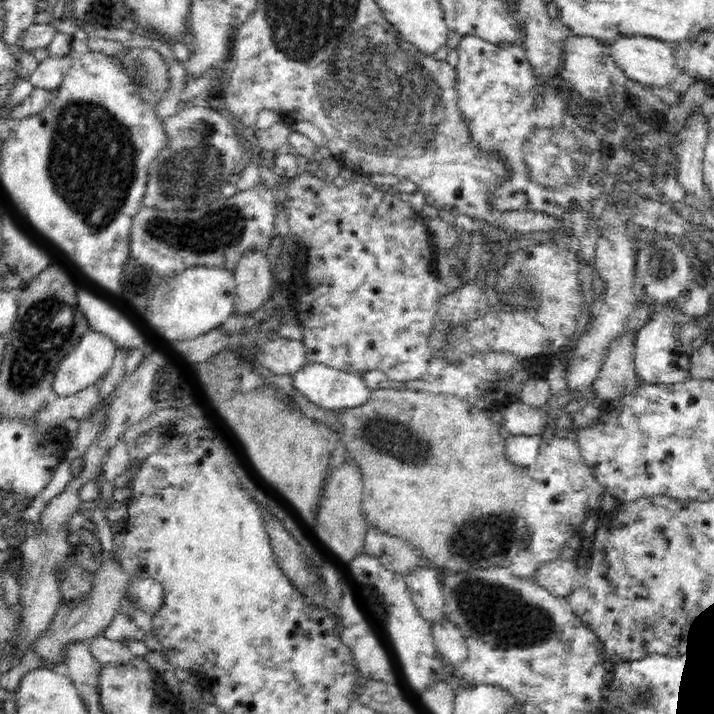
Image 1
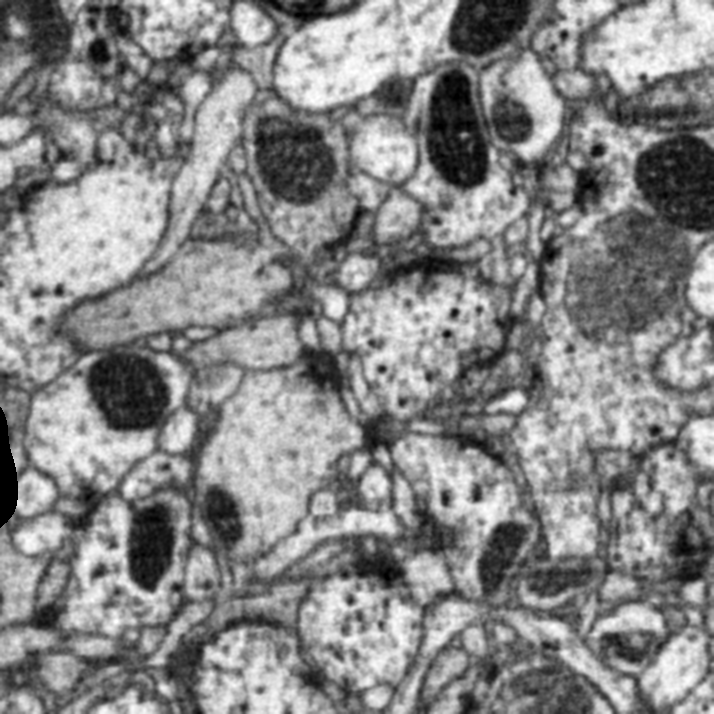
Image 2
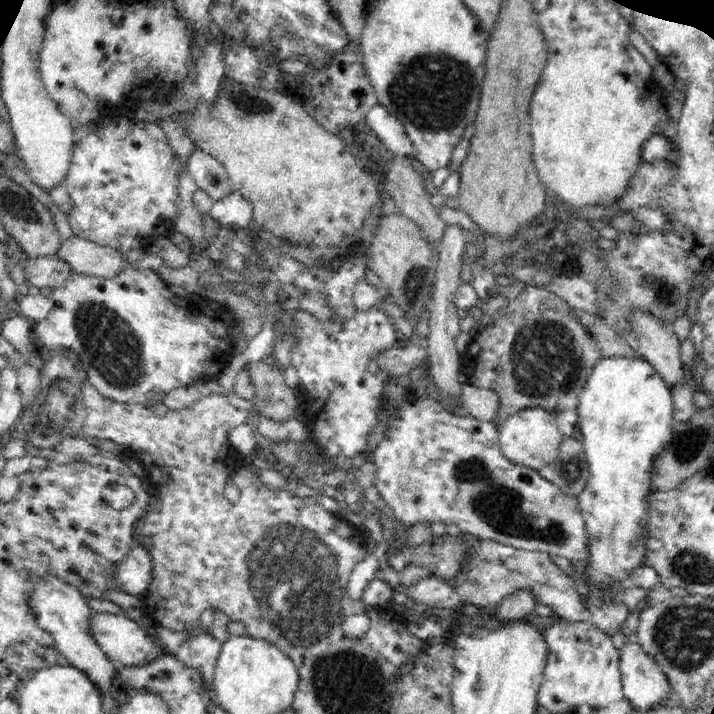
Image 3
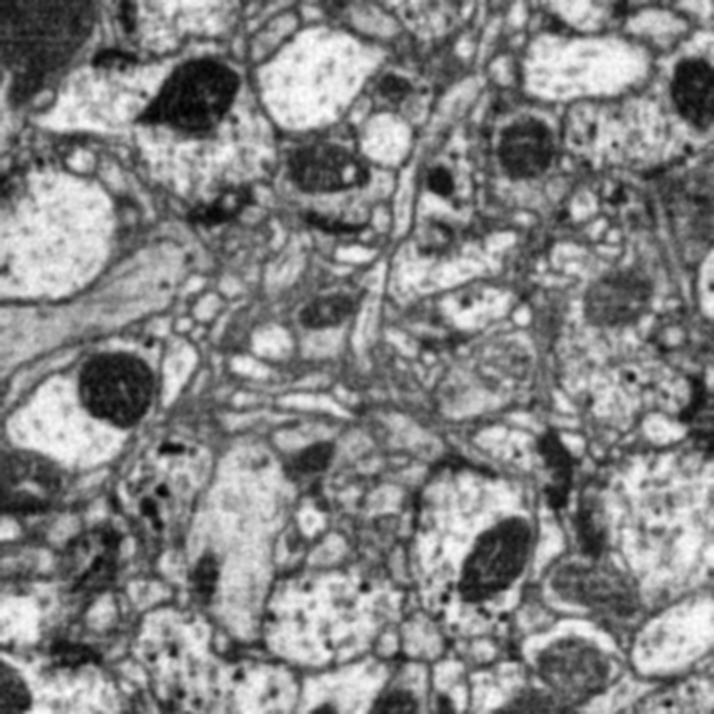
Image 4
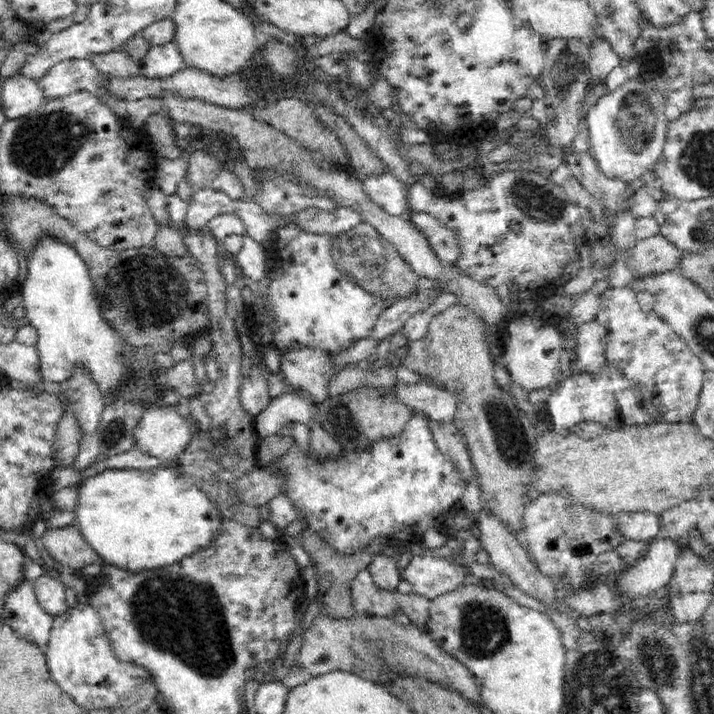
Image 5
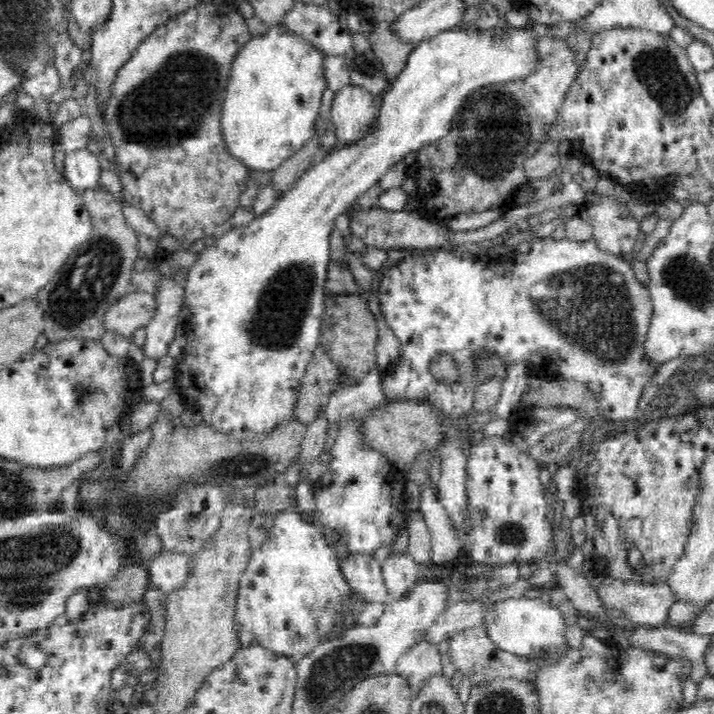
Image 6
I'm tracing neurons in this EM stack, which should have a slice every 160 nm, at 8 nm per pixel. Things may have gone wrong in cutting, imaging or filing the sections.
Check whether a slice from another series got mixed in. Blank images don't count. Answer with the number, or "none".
none

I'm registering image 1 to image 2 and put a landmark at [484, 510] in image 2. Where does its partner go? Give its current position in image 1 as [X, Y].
[571, 290]

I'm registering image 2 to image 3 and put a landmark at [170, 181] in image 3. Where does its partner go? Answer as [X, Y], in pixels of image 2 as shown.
[334, 579]

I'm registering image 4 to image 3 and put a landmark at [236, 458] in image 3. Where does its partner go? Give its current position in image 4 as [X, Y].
[531, 404]

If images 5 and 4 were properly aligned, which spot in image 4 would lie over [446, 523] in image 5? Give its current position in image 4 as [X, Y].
[224, 379]

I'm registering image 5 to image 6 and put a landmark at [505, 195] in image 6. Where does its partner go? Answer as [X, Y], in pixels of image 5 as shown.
[197, 272]

